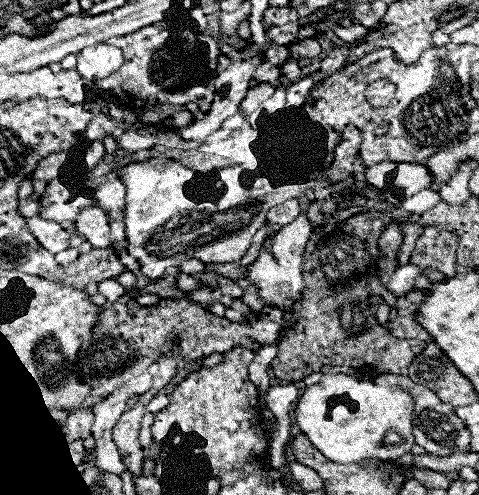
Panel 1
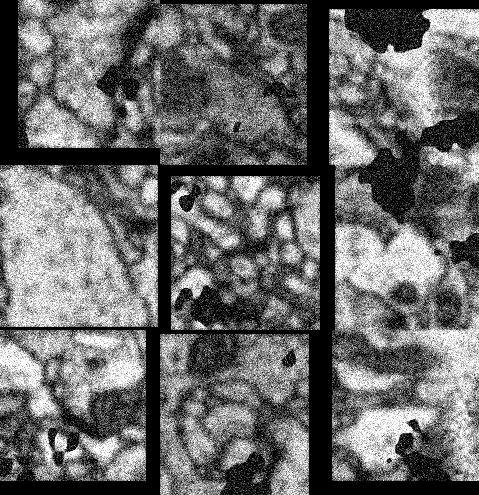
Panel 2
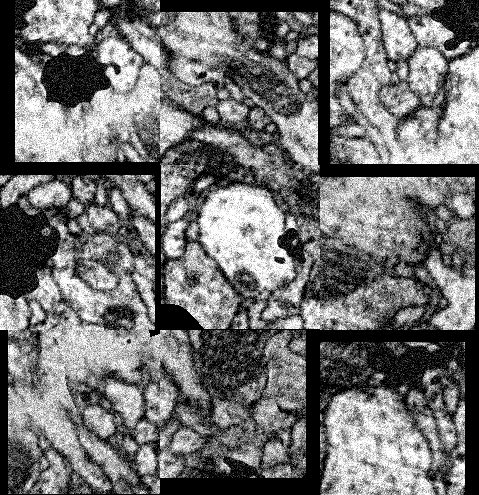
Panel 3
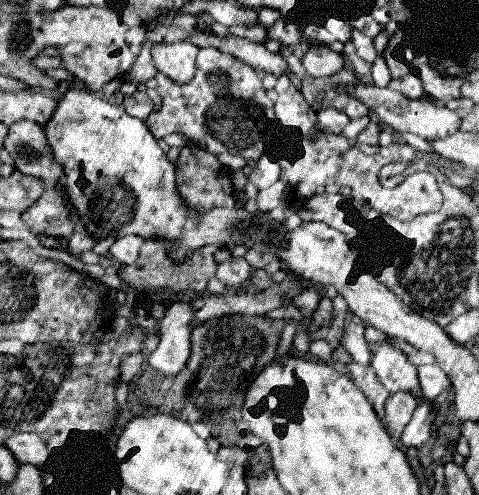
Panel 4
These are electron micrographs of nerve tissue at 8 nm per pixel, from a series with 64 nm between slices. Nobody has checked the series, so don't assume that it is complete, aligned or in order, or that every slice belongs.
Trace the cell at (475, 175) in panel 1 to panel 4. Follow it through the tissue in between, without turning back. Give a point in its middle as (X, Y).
(434, 381)

